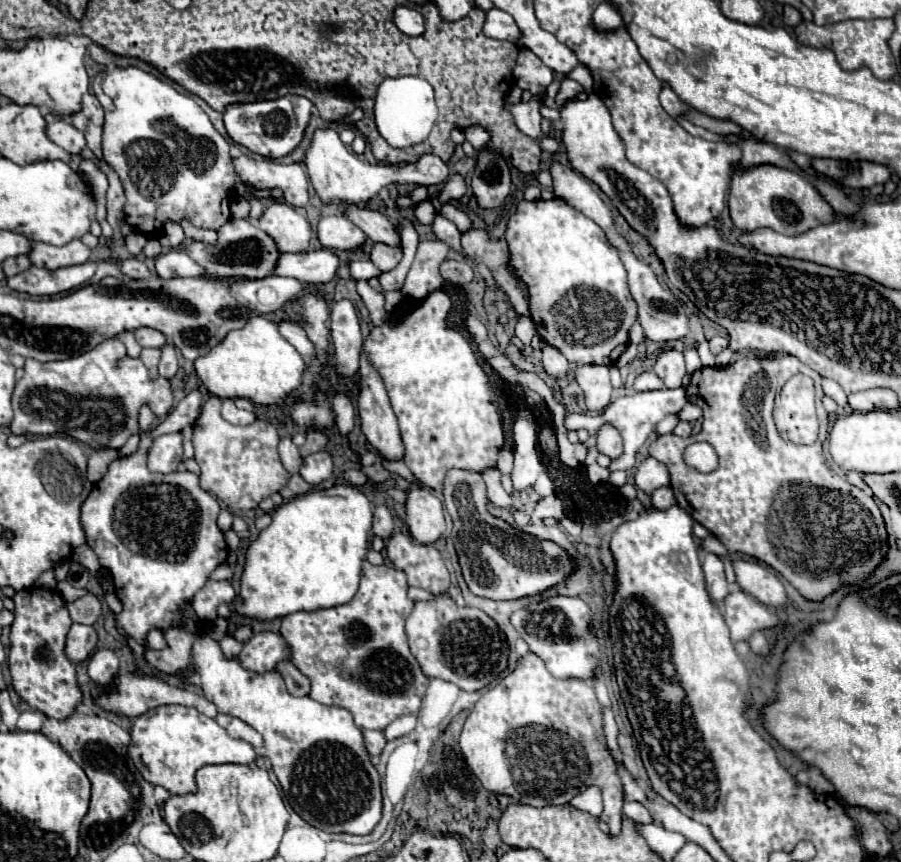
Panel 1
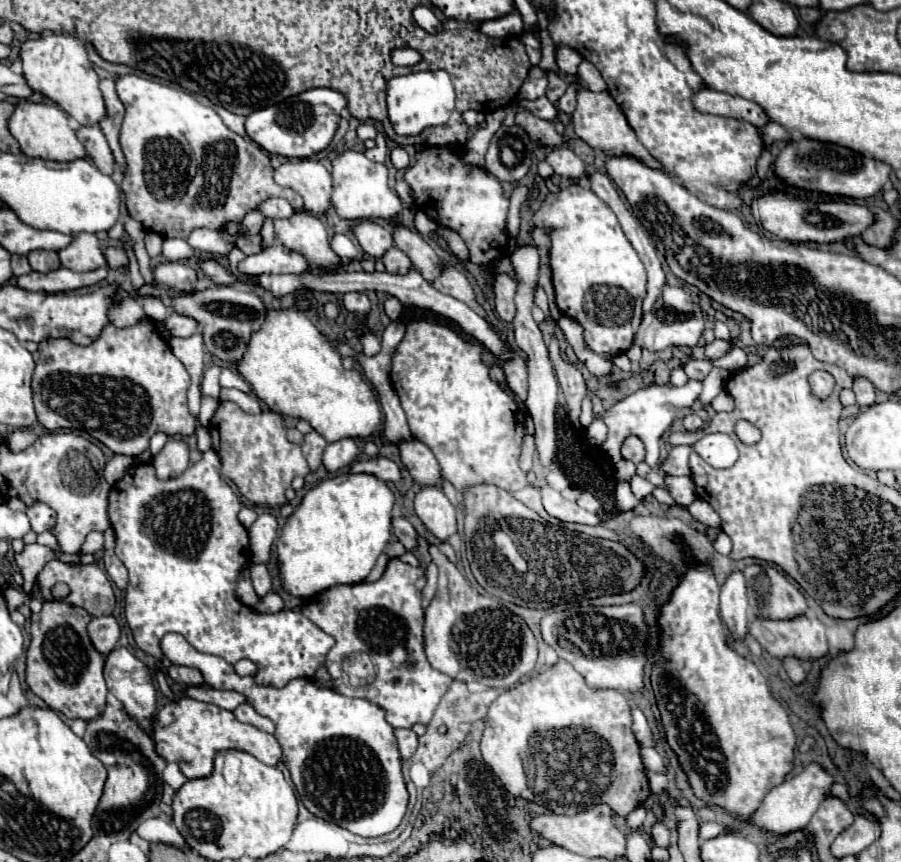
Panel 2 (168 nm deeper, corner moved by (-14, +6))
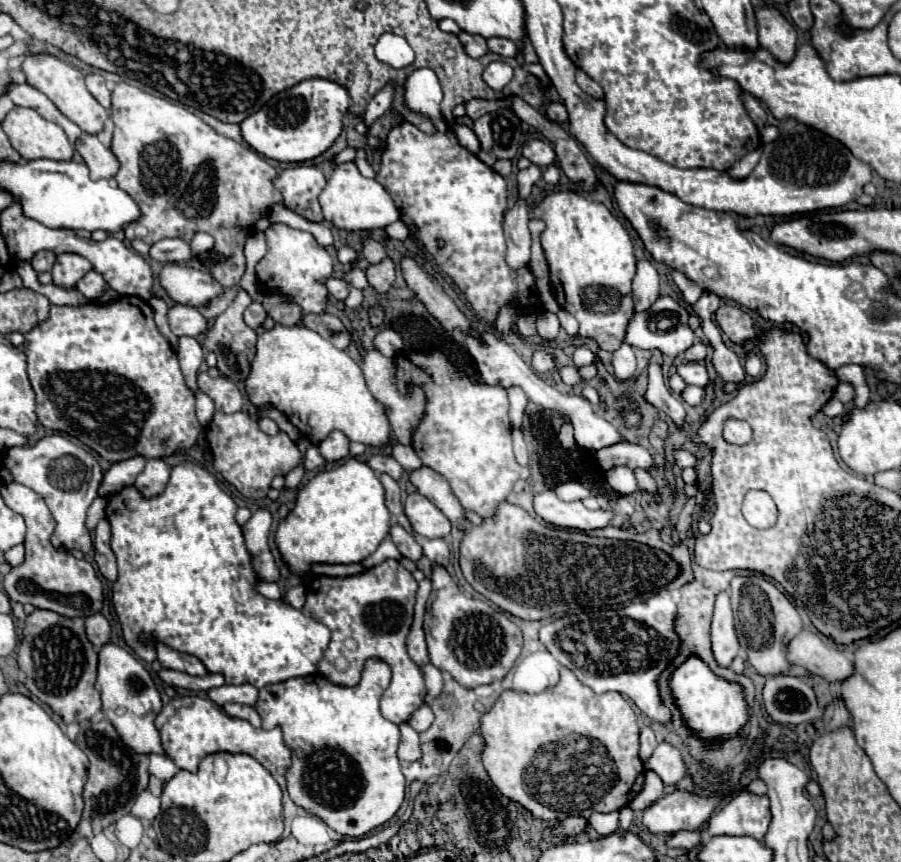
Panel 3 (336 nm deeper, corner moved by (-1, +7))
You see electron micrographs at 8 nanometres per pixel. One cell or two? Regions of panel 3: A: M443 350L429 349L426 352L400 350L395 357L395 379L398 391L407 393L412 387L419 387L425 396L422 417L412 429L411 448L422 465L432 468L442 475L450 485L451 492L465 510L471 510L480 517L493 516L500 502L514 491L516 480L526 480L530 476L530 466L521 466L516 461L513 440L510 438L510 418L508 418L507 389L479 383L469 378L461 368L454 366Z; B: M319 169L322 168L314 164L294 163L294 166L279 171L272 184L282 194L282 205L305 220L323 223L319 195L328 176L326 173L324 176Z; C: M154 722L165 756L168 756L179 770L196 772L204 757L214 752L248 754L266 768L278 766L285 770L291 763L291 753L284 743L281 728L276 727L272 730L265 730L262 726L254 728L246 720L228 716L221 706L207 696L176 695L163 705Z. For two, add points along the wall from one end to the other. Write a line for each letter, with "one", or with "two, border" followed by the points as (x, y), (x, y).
A: one
B: one
C: one

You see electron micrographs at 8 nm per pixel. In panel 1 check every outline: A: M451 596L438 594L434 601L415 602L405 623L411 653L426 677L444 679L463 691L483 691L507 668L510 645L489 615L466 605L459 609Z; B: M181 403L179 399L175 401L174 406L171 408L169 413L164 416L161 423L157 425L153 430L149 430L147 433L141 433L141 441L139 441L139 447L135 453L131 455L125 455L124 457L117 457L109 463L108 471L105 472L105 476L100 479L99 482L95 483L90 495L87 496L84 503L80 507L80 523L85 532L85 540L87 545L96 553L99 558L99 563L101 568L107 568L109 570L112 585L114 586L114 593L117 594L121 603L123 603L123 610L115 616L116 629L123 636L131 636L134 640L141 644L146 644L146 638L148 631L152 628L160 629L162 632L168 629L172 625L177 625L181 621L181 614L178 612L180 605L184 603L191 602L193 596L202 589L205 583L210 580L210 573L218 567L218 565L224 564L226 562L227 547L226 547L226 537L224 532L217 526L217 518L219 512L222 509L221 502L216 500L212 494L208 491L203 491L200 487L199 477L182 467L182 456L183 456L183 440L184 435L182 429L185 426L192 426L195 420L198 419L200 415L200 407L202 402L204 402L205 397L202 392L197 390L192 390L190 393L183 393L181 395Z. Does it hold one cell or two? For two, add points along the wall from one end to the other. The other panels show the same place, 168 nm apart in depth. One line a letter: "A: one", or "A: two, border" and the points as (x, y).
A: one
B: two, border (181, 431), (158, 436), (147, 456), (151, 470), (168, 473), (181, 468)

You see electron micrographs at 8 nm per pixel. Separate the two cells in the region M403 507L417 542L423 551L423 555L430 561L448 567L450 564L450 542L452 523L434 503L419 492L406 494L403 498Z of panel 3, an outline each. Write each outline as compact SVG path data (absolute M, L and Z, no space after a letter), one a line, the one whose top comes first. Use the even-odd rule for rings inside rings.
M419 492L406 494L403 507L416 536L429 539L450 538L452 523L426 496Z
M416 536L416 539L420 543L423 555L426 558L432 562L436 562L436 564L441 564L445 567L450 566L448 560L450 560L450 552L453 553L453 550L450 548L448 540L442 538L429 539L419 536Z

